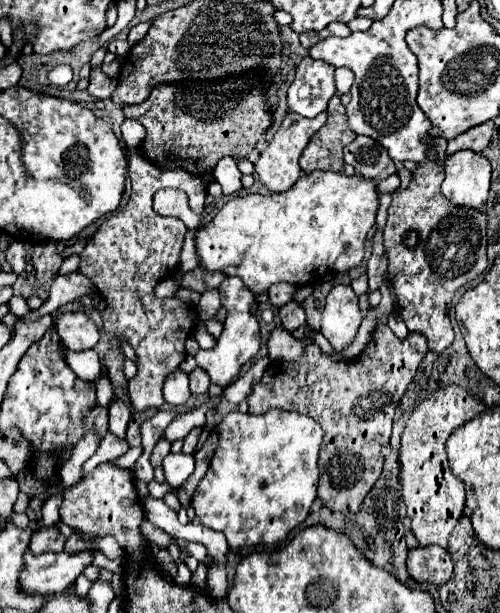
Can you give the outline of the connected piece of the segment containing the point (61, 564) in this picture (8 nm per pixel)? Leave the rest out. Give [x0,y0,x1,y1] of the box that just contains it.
[20,550,94,594]

